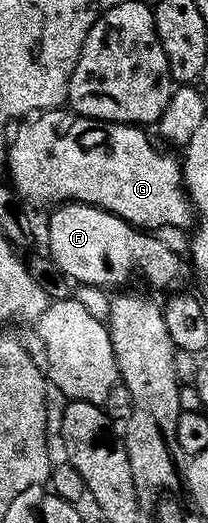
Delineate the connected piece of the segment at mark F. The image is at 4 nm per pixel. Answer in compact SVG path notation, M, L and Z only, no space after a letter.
M67 203L57 210L58 213L50 221L50 253L53 264L58 264L68 276L82 285L95 285L98 289L117 290L118 283L124 287L137 273L143 273L150 285L158 289L166 289L182 273L183 258L171 251L169 244L162 241L161 236L151 235L149 232L135 229L124 219L120 219L111 213L105 213L102 209L93 209L90 205Z

